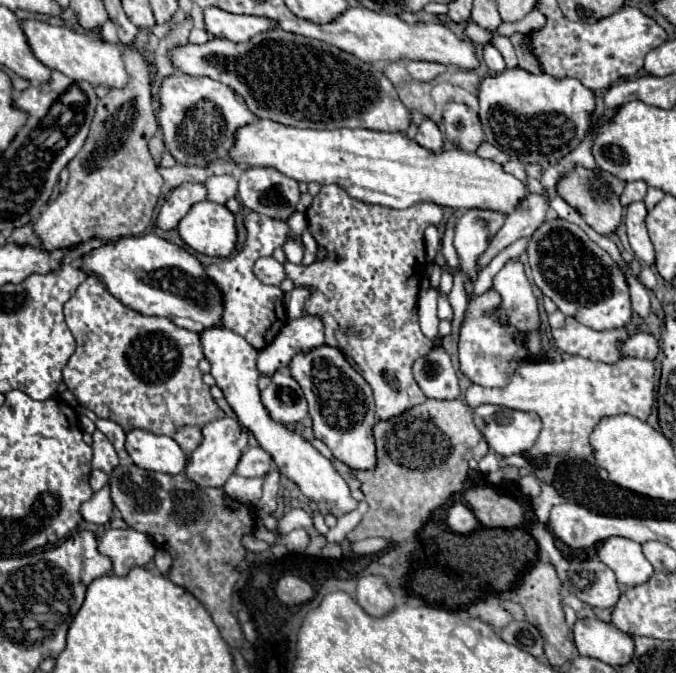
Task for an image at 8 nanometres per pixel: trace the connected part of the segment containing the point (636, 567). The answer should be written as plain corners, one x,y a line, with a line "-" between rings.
608,538
598,548
598,558
614,570
616,580
622,586
644,584
654,574
652,564
642,552
642,546
628,538

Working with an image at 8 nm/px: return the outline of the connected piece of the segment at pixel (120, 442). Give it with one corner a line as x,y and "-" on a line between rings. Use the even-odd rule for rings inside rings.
80,407
79,412
90,418
97,429
107,436
110,442
112,442
120,459
129,457
125,449
125,433
118,424
110,420
98,418
94,412
86,407

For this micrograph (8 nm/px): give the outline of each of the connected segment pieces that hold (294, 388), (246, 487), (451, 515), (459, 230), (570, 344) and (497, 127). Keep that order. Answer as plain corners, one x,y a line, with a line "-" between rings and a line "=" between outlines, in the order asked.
280,370
272,376
272,382
262,392
262,404
270,418
280,424
296,424
308,416
304,392
288,370
=
234,474
226,486
224,486
224,492
242,502
242,504
248,504
248,506
256,506
256,502
260,500
262,496
262,478
242,478
238,474
=
454,504
448,510
448,528
450,528
450,532
468,536
468,534
472,534
476,530
476,526
478,526
478,520
476,520
474,512
468,506
=
464,210
458,218
456,230
454,230
454,248
458,252
458,262
462,268
462,274
468,280
478,278
476,260
480,254
486,252
490,240
496,236
496,232
504,226
506,216
494,210
=
566,316
566,322
558,330
550,330
554,348
564,354
584,354
588,360
604,364
616,364
622,358
620,344
628,340
628,328
592,330
580,324
576,318
=
506,68
498,76
480,82
480,120
484,140
524,164
550,166
572,152
588,134
596,110
594,92
574,78
530,74
522,68

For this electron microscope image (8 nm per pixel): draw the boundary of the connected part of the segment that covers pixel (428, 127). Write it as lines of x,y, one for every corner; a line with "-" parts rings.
424,120
420,124
420,128
418,128
418,134
416,134
414,142
420,144
422,148
428,148
434,154
440,154
442,146
444,146
444,136
442,136
442,130
440,130
440,126
436,122

